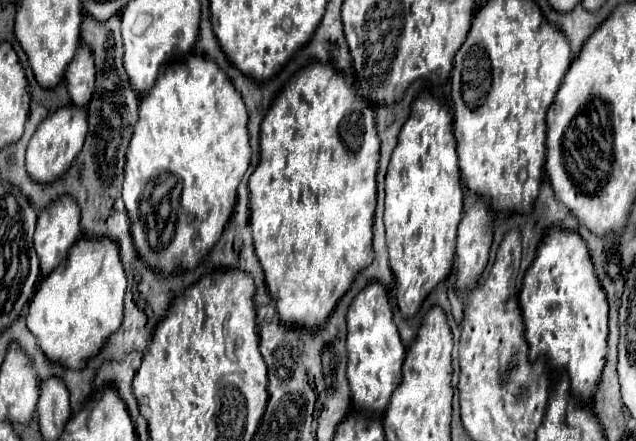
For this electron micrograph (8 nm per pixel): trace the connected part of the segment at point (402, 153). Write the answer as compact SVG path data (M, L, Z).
M424 93L412 105L386 175L386 243L390 269L396 277L398 309L404 319L410 319L428 293L452 273L462 203L464 191L450 109Z

